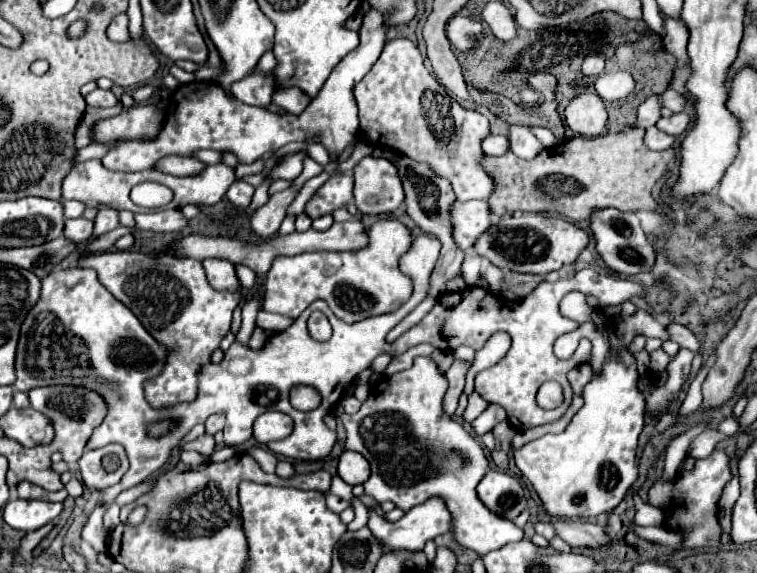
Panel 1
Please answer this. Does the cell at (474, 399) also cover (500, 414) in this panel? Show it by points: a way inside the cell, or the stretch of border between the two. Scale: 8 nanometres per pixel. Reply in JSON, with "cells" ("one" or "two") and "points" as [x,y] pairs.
{"cells":"two","points":[[468,425],[472,423],[476,418],[478,418],[490,404]]}

